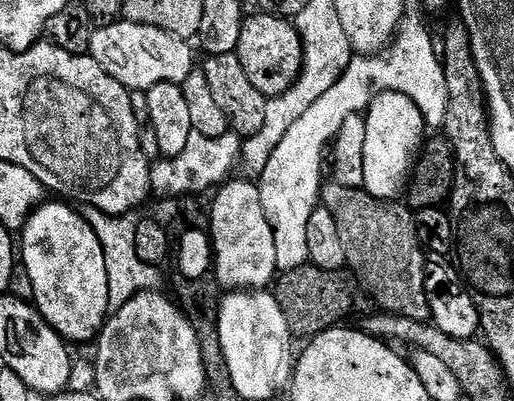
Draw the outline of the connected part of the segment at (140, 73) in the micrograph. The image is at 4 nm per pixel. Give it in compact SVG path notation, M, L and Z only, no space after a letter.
M119 20L106 28L98 28L90 43L89 55L112 78L120 81L125 88L145 90L157 84L183 84L196 69L194 52L186 45L183 37L173 36L156 26L133 24Z

